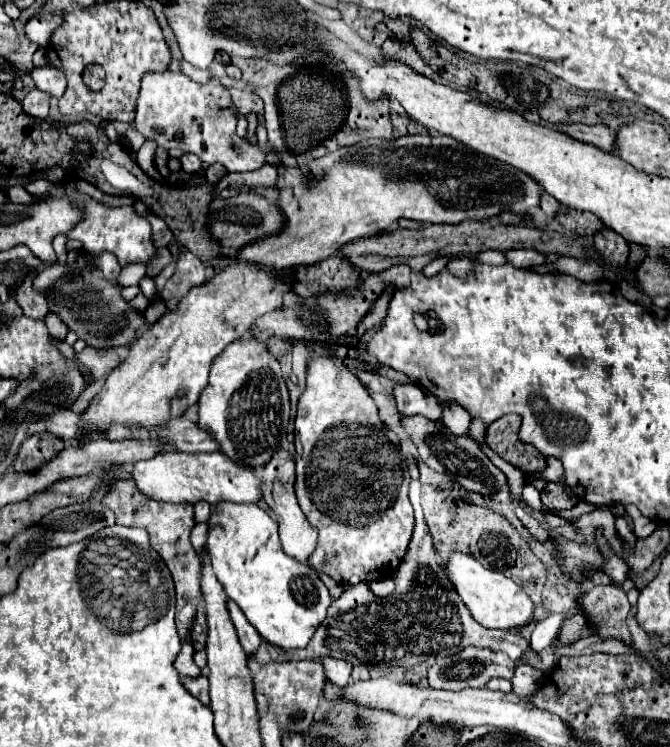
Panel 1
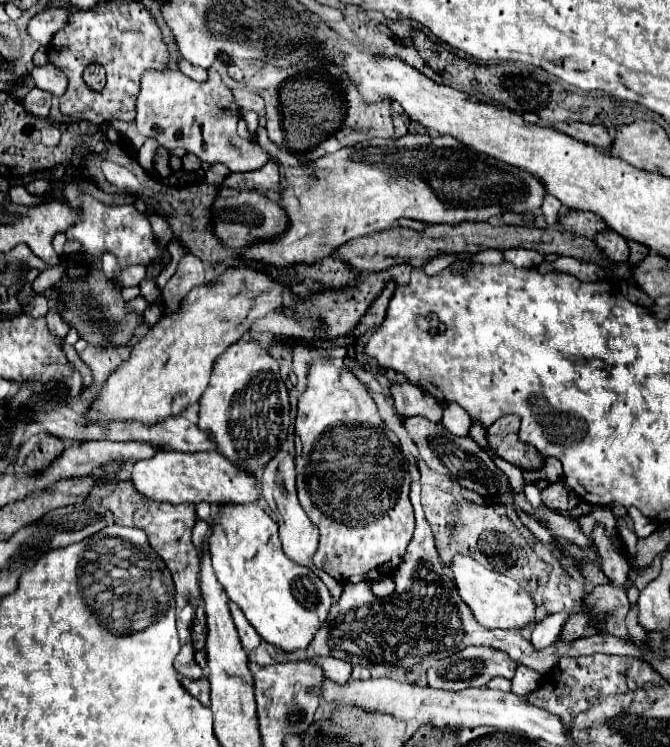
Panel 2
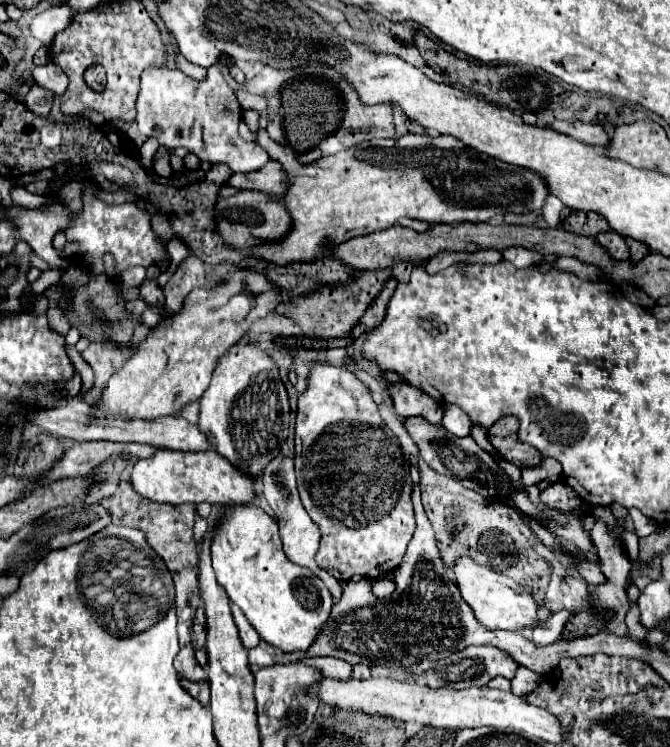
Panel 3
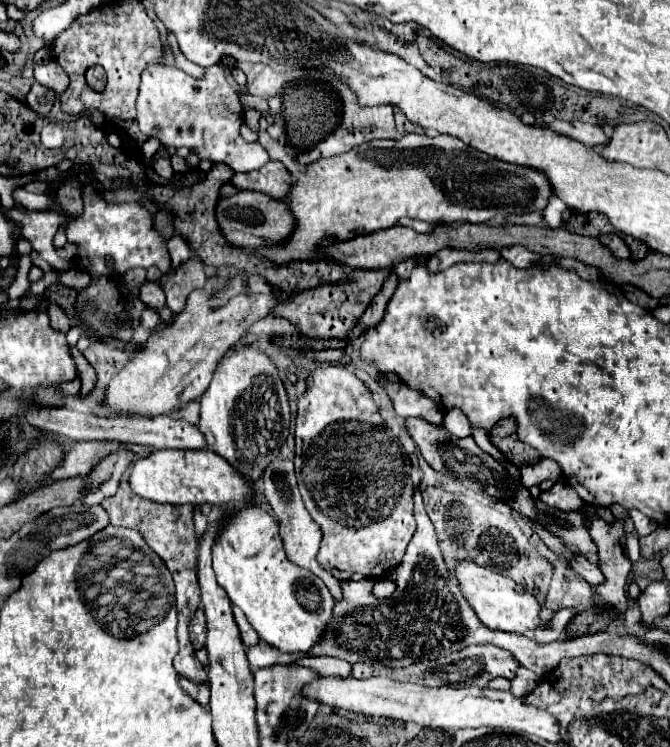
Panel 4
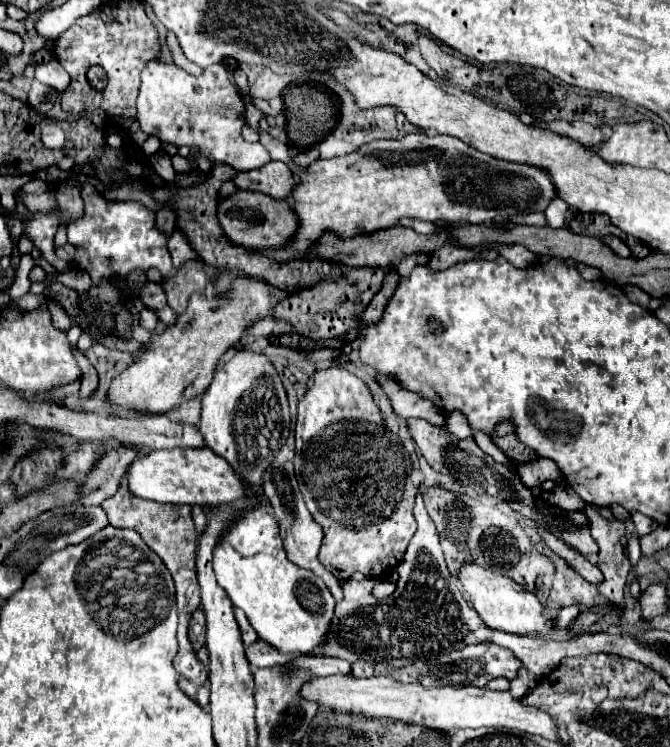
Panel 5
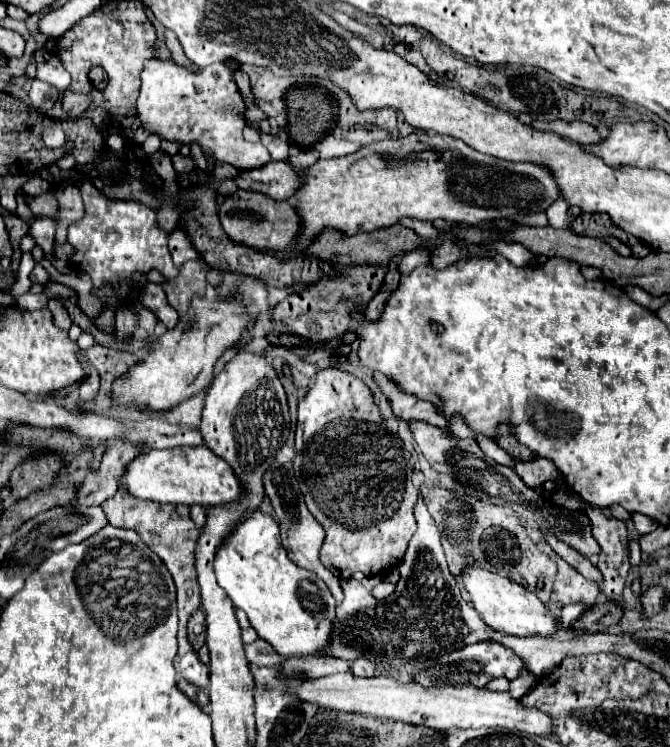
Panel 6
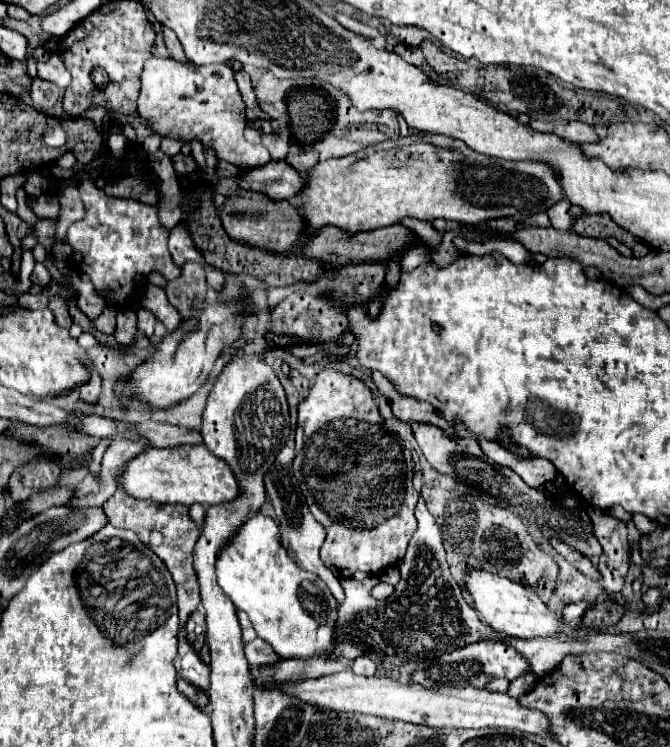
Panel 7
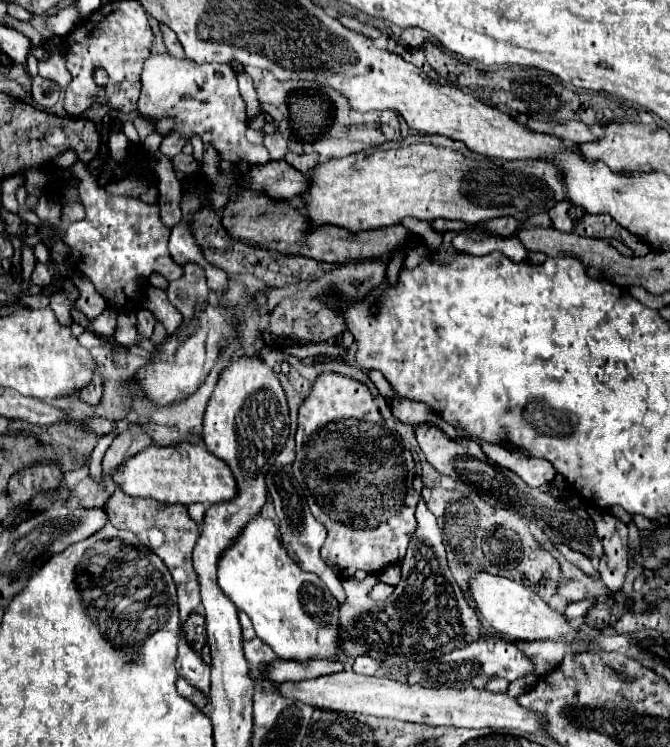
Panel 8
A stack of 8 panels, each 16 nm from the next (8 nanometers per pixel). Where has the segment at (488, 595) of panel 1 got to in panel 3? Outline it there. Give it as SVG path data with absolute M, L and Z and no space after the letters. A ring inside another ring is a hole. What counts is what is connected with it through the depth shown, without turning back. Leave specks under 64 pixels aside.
M458 558L454 566L454 576L460 586L462 598L468 602L468 606L474 610L480 624L484 624L486 628L522 632L542 624L542 620L538 618L538 608L540 608L538 602L512 578L480 566L472 558Z

